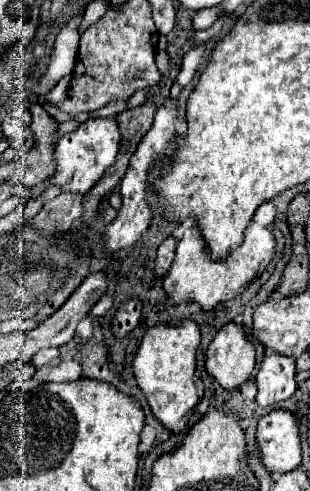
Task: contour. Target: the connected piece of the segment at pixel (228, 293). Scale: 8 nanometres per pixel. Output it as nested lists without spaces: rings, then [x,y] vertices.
[[[251,221],[251,225],[245,229],[245,241],[239,249],[235,249],[225,259],[213,259],[209,255],[209,247],[201,235],[201,229],[195,225],[187,227],[183,233],[183,239],[177,245],[175,261],[169,269],[169,273],[163,279],[163,289],[173,299],[173,303],[183,301],[197,301],[203,309],[215,309],[219,303],[229,301],[245,291],[245,287],[261,273],[275,257],[275,237],[273,233]]]

